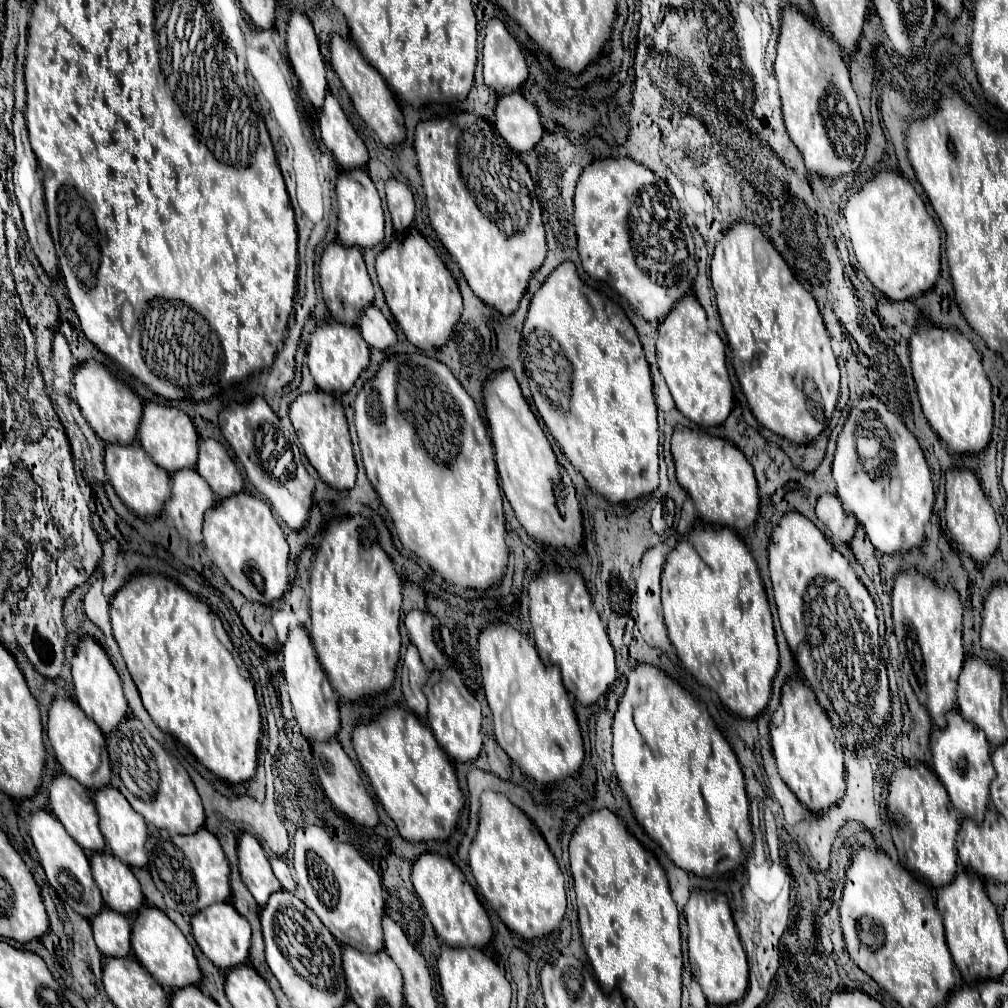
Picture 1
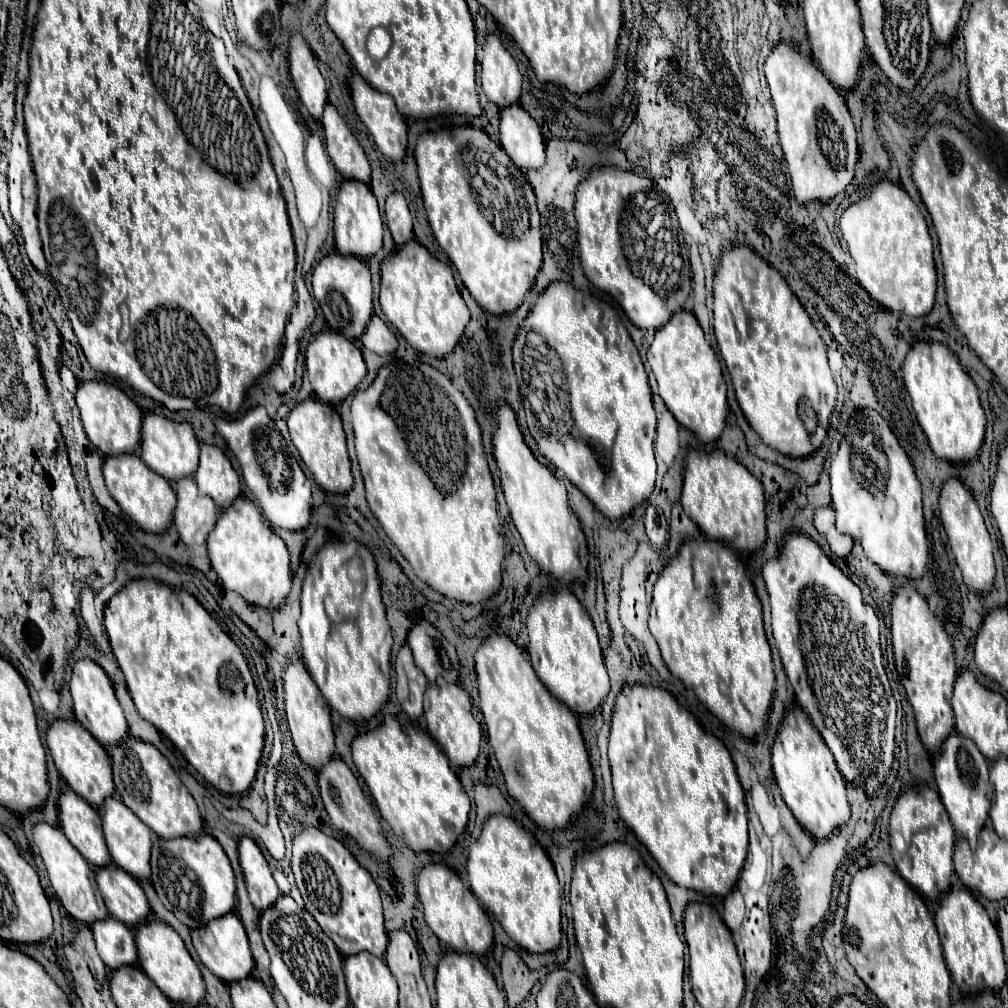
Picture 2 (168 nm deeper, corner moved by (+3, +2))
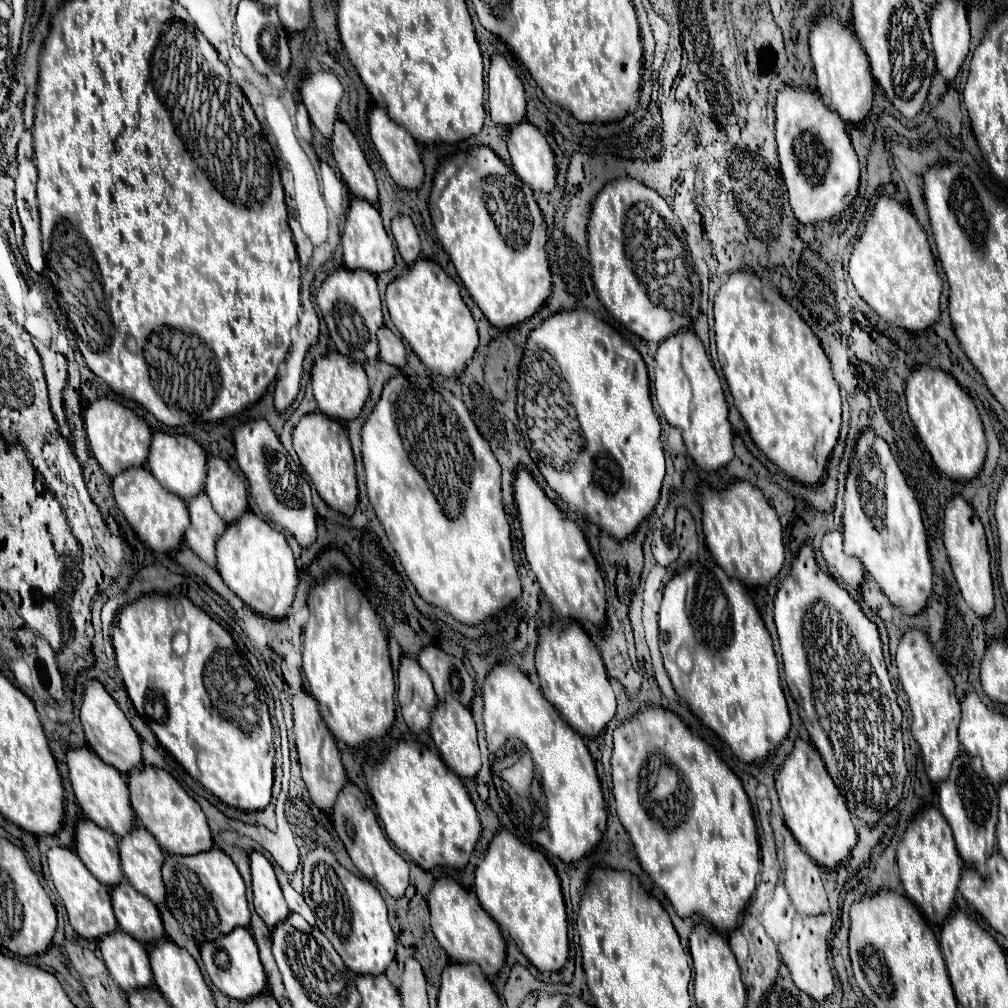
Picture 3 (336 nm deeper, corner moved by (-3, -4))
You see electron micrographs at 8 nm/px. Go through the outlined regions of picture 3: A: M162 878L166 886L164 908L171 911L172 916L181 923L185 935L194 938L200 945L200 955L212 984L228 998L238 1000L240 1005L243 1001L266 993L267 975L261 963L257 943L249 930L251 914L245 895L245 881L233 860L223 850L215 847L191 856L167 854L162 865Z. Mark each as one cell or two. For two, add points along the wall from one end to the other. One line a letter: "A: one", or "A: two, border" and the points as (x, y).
A: two, border (248, 929), (243, 926), (237, 926), (224, 935), (214, 940), (205, 941), (200, 945)

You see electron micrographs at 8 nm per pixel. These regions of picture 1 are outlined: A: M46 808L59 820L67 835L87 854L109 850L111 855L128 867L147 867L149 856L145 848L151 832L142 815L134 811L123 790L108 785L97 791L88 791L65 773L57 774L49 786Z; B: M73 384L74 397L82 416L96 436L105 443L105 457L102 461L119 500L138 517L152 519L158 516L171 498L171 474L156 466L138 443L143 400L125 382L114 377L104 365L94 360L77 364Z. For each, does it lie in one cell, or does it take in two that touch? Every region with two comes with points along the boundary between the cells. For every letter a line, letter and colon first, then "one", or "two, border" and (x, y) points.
A: two, border (92, 792), (91, 796), (97, 812), (98, 826), (106, 849)
B: two, border (137, 442), (126, 444), (107, 443), (105, 445)

